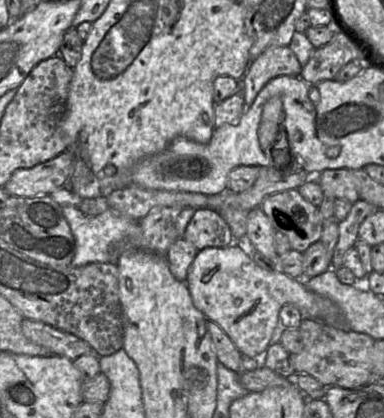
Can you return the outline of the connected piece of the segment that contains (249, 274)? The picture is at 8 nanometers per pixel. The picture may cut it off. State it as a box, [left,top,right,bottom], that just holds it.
[186,240,350,359]

